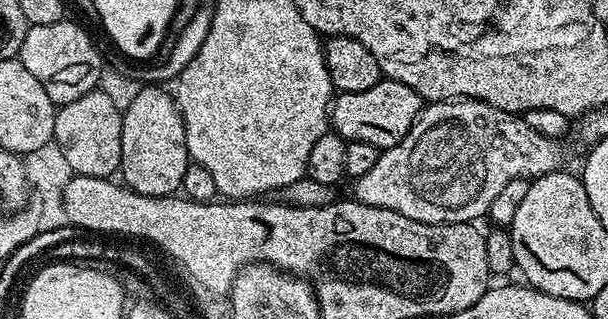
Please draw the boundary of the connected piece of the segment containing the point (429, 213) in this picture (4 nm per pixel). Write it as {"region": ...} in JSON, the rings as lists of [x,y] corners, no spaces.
{"region":[[[477,98],[428,102],[400,143],[389,150],[381,150],[378,164],[374,164],[366,176],[355,179],[354,198],[362,204],[390,208],[410,220],[431,226],[443,226],[445,222],[475,223],[480,220],[476,218],[483,219],[487,215],[490,204],[494,204],[498,192],[502,192],[510,180],[535,180],[561,169],[565,164],[564,150],[560,145],[557,139],[534,132],[523,117],[479,102]]]}

